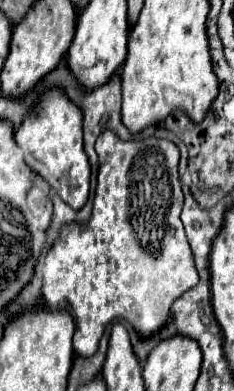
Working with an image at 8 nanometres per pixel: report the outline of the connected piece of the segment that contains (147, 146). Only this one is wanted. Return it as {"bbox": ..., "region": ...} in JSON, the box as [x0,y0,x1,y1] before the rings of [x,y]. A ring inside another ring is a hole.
{"bbox":[42,130,198,356],"region":[[[104,130],[98,136],[98,140],[96,140],[96,152],[98,152],[98,158],[100,158],[100,172],[98,172],[98,186],[96,186],[96,198],[94,198],[94,214],[92,214],[92,218],[88,222],[88,228],[80,230],[76,226],[64,226],[60,230],[60,236],[54,240],[52,248],[48,250],[46,260],[44,260],[44,286],[42,286],[44,304],[50,310],[68,310],[68,314],[72,314],[74,324],[76,324],[74,350],[76,350],[78,356],[92,356],[96,352],[106,324],[112,322],[114,318],[124,318],[142,336],[152,336],[154,332],[158,332],[166,324],[166,320],[170,316],[172,302],[176,298],[180,298],[186,290],[190,290],[190,288],[194,288],[198,284],[198,272],[196,272],[196,266],[194,266],[192,250],[188,246],[188,240],[186,240],[186,234],[184,234],[184,228],[182,228],[182,222],[180,222],[184,196],[182,196],[180,180],[178,180],[178,148],[170,140],[162,140],[162,138],[146,138],[146,140],[136,140],[136,142],[122,142],[114,132]],[[136,234],[150,234],[150,250],[146,246],[138,244]]]}

